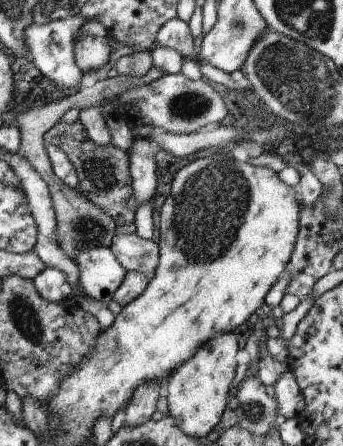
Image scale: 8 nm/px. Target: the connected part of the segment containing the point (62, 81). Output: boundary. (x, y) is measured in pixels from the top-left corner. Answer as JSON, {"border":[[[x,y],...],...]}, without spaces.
{"border":[[[70,16],[41,26],[32,23],[25,27],[24,45],[27,47],[28,59],[34,62],[42,75],[56,85],[66,88],[81,86],[83,71],[76,65],[73,49],[75,37],[86,23],[87,21],[83,17]]]}

